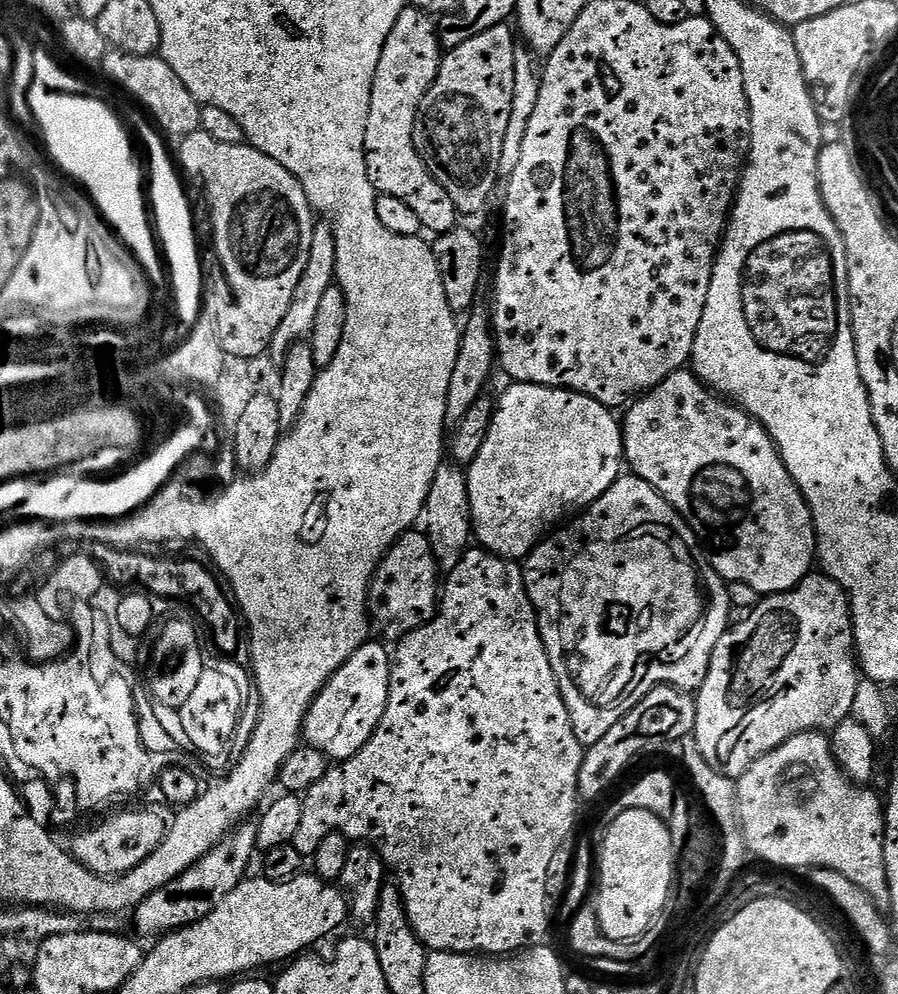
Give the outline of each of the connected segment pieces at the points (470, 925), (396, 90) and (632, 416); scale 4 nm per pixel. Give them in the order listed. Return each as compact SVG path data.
M479 546L469 547L464 553L462 562L458 562L458 566L454 566L454 570L447 573L446 579L442 584L442 599L438 604L436 619L428 624L424 624L418 630L414 630L410 634L399 637L400 644L394 648L394 663L392 665L392 681L390 682L390 698L386 702L386 714L382 714L382 722L378 722L378 726L374 730L374 734L370 738L370 742L366 742L366 746L362 746L362 750L358 750L358 754L354 754L348 760L341 760L335 766L329 767L328 773L322 778L322 782L314 782L314 786L310 786L310 790L303 793L302 799L302 823L298 826L298 834L294 834L292 843L298 850L298 854L302 854L305 858L315 857L318 846L322 842L322 838L326 838L330 834L340 832L349 842L363 842L365 845L371 846L380 853L381 860L389 869L396 871L394 877L395 883L400 889L406 912L409 918L409 924L416 932L417 938L424 944L424 947L433 952L466 952L469 954L491 954L493 957L500 958L505 954L515 954L525 948L540 946L545 943L544 940L548 936L548 894L550 895L550 885L548 879L551 876L551 862L554 856L566 841L568 836L573 835L576 828L576 811L582 805L582 797L580 795L580 771L584 762L585 745L578 742L578 738L574 734L574 726L570 714L566 710L566 702L560 693L560 687L556 681L554 670L550 666L550 658L546 654L546 646L542 642L542 634L540 633L540 624L536 620L536 607L530 602L528 591L524 585L524 569L519 563L506 560L503 556L495 556L492 552L487 552L485 548Z
M406 6L402 14L398 14L398 22L394 22L394 30L390 30L390 38L380 46L378 66L372 70L372 97L370 98L370 118L366 118L366 142L364 157L366 170L370 174L373 189L381 196L402 198L414 214L418 214L421 229L432 231L432 234L448 232L457 227L458 213L454 206L454 198L446 194L444 187L434 178L434 174L426 166L426 162L416 152L414 146L414 126L416 112L420 108L422 98L434 86L438 78L442 47L440 29L434 16L422 9Z
M681 370L670 374L651 392L645 392L643 396L639 397L624 414L625 416L622 416L624 458L631 475L642 478L647 484L654 486L654 490L658 490L658 494L662 494L662 498L666 498L666 502L670 502L676 507L677 512L690 525L696 537L706 545L707 558L711 562L713 570L725 582L745 584L764 596L777 596L780 592L789 592L791 588L797 588L810 575L813 571L812 560L814 564L818 556L816 528L812 524L812 512L808 509L808 503L804 501L804 496L800 493L800 487L786 470L780 452L776 449L776 444L770 438L770 434L762 426L762 422L755 420L749 412L744 411L735 403L721 398L691 370Z

